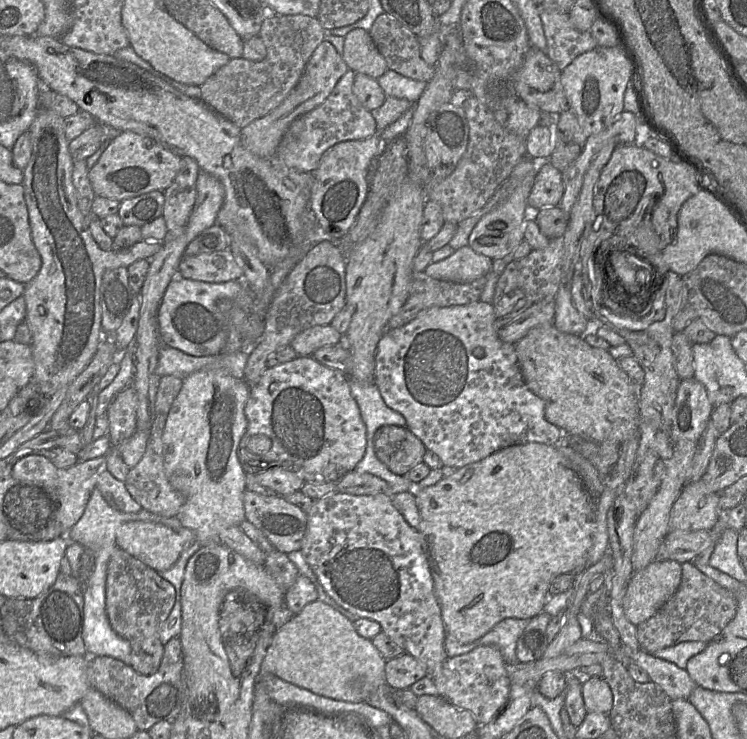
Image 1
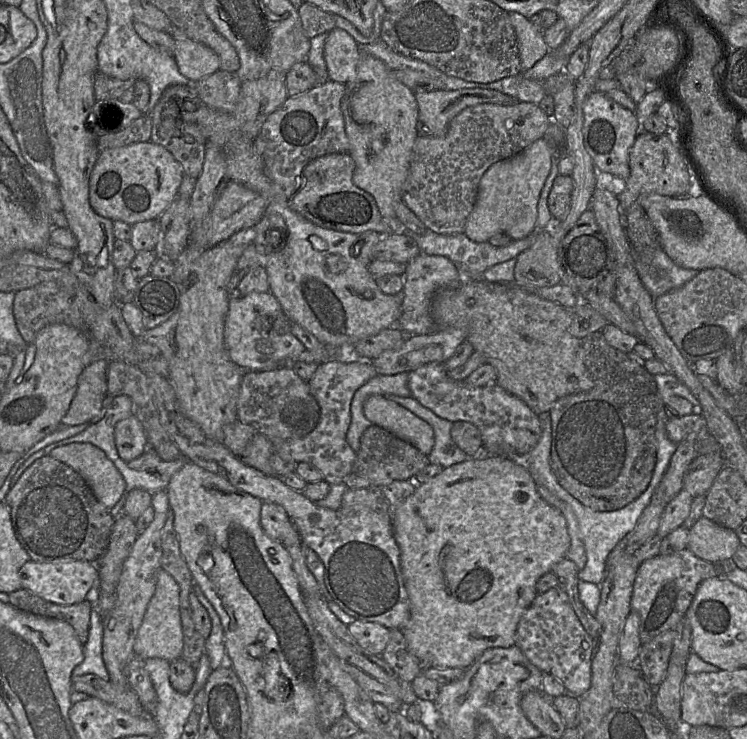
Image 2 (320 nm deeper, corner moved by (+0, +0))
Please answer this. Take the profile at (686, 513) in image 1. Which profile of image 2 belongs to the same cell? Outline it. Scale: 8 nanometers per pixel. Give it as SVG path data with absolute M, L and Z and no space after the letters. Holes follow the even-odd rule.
M688 547L672 554L658 554L641 563L631 598L631 610L640 617L641 643L672 630L685 616L699 585L708 578L721 576L718 565L697 557Z

